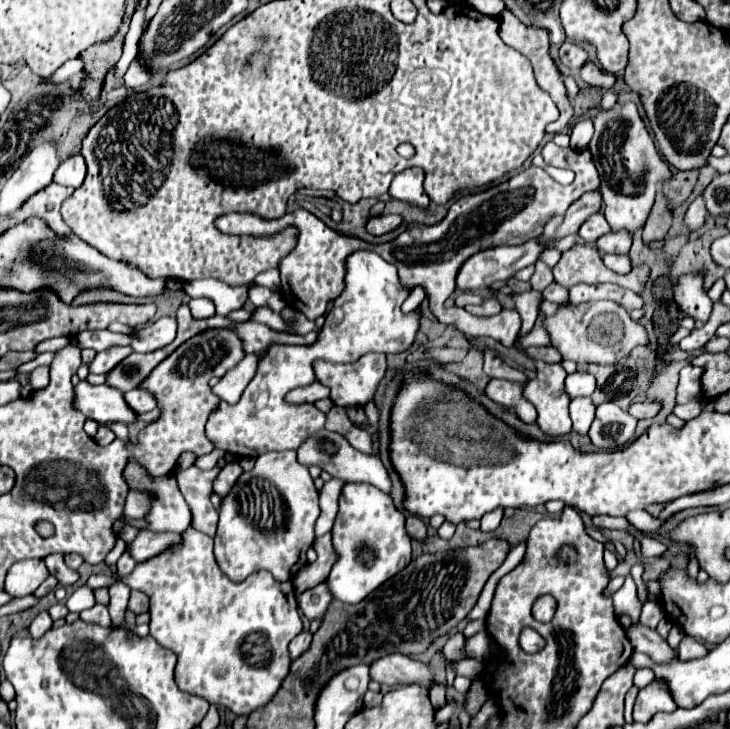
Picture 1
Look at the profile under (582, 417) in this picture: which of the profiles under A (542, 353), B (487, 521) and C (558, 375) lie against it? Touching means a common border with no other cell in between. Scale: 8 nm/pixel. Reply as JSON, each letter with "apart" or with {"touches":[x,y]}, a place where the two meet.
{"A":"apart","B":"apart","C":{"touches":[569,414]}}

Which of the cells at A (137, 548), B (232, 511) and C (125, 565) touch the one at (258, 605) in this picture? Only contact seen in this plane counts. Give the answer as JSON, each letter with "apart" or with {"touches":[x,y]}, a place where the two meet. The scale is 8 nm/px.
{"A":{"touches":[163,552]},"B":{"touches":[248,575]},"C":{"touches":[126,575]}}

